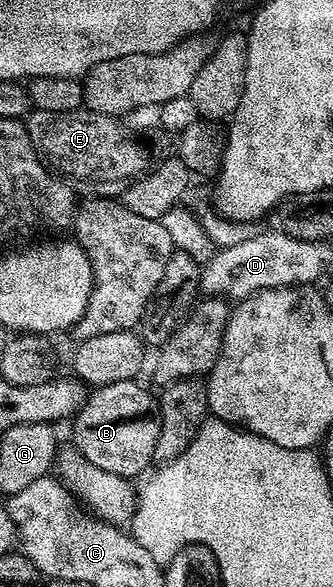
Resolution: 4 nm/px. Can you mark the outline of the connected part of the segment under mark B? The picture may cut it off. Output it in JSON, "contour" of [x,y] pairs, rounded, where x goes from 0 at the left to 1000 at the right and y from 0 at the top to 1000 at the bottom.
{"contour":[[[408,647],[342,651],[282,661],[261,675],[243,698],[219,710],[222,767],[252,777],[270,790],[312,799],[321,806],[345,806],[369,814],[405,816],[444,792],[456,790],[468,765],[471,744],[480,741],[474,692],[462,675]]]}

